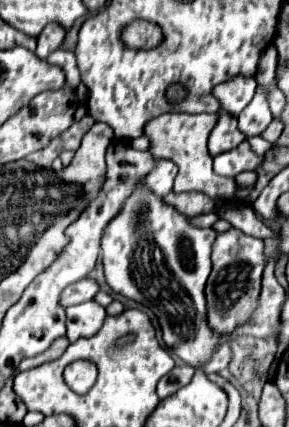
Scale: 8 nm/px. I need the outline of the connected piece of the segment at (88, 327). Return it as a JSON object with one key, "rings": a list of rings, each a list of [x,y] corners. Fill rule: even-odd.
{"rings":[[[95,300],[67,308],[67,340],[75,342],[79,338],[95,336],[95,332],[103,326],[105,316],[105,308]]]}

